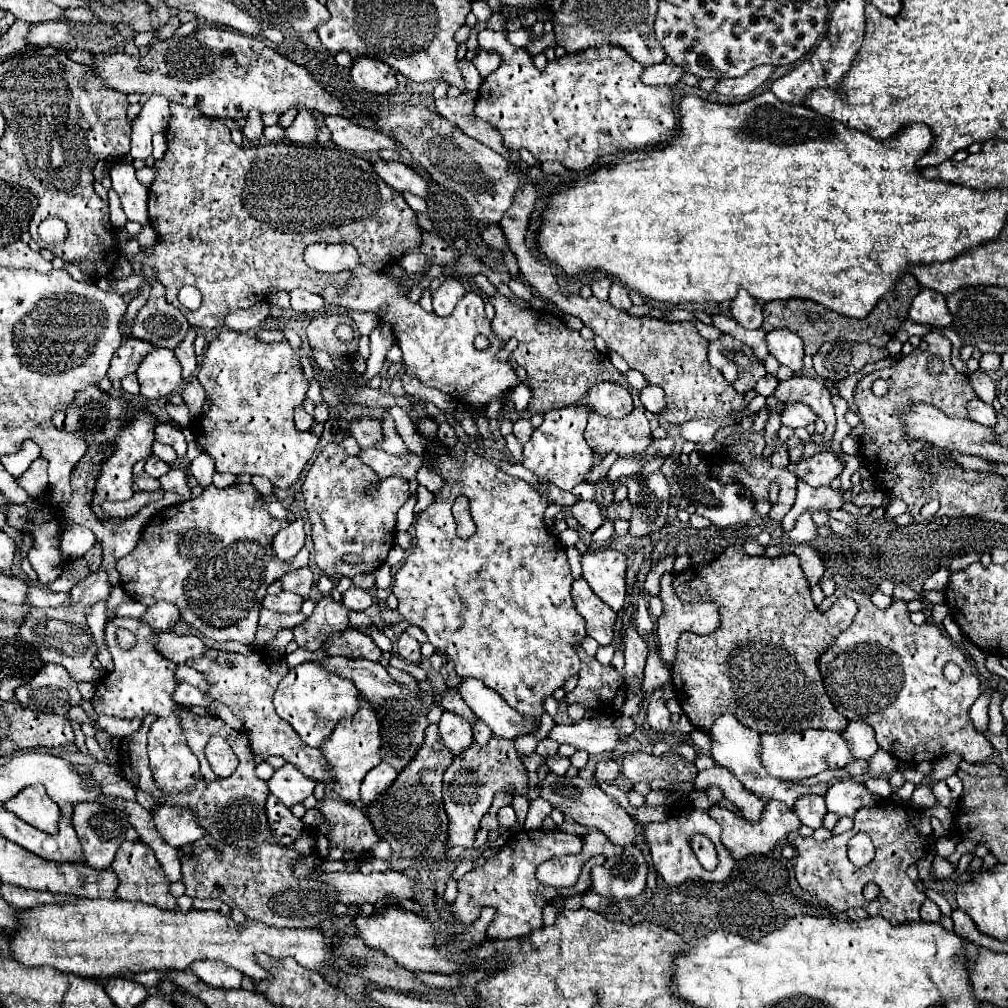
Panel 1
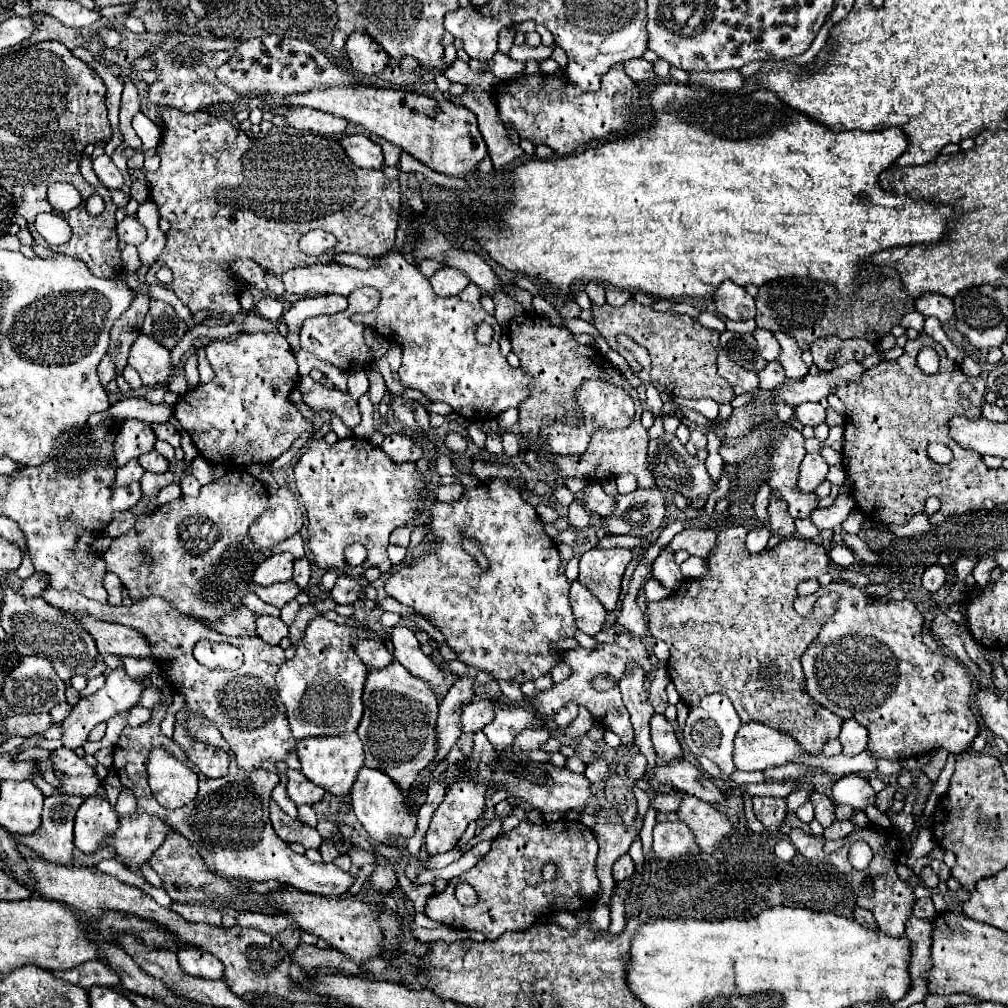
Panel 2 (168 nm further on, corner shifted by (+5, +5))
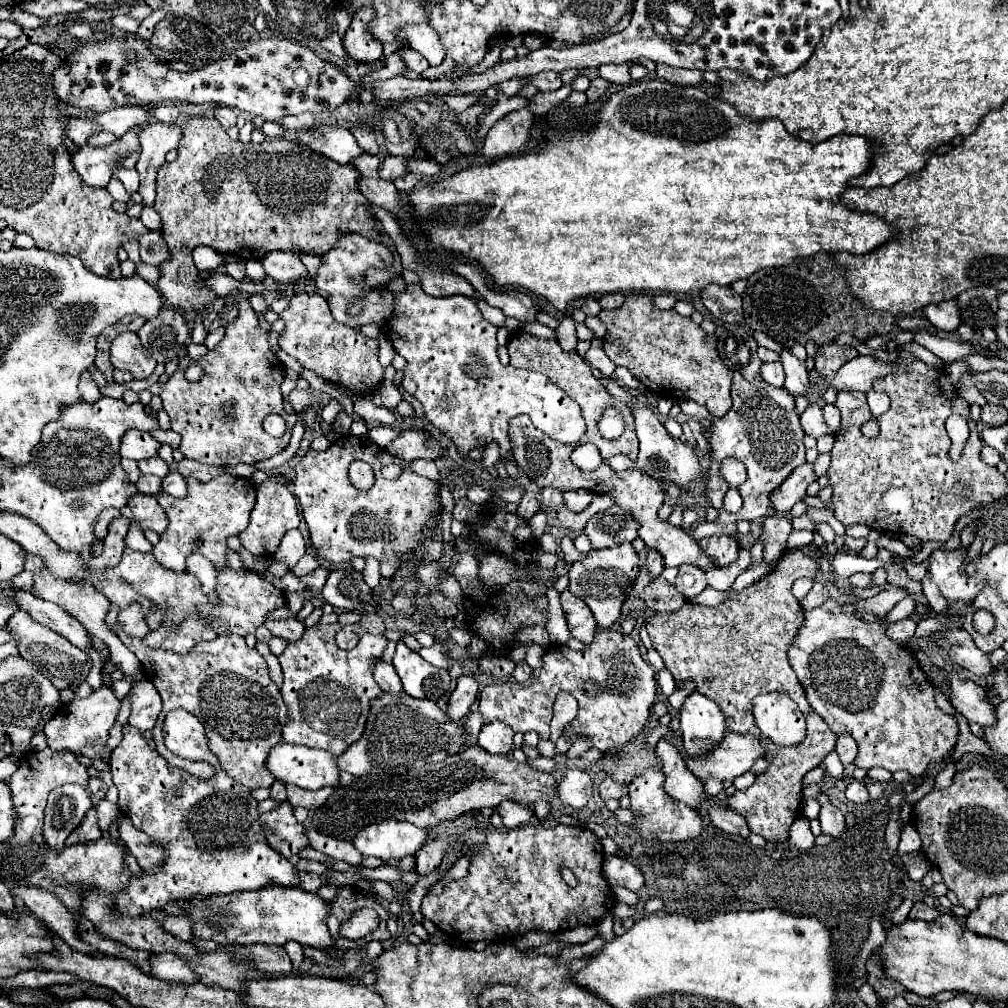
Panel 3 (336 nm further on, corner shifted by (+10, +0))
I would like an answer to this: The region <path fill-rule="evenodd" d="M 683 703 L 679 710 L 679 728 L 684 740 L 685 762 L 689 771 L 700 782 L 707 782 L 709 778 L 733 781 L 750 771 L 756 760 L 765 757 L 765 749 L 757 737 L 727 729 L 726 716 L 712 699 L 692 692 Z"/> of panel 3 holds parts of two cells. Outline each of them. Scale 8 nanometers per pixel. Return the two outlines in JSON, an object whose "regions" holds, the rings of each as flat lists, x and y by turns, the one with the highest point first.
{"regions":[[[692,692,679,710,684,756,707,756,720,746,726,733,726,716,716,702]],[[729,730,723,741,721,741,720,746,716,747,713,752,707,753,707,756,685,756,685,762,689,771,700,782,707,782,709,778,719,779,719,781,724,781,725,779,733,781,736,777,750,771,756,760,763,757,765,757,765,749,762,742,757,740,757,737]]]}

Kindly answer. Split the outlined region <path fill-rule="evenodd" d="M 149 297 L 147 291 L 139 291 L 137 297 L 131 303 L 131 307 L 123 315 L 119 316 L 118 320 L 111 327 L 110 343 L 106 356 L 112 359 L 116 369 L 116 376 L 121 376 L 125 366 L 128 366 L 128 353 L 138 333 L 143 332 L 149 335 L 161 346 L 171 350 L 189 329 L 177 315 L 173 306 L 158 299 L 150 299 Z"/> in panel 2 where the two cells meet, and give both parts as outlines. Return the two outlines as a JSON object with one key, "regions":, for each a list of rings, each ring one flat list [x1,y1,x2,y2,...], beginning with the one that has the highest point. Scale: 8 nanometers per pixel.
{"regions":[[[139,291,131,307,111,327,106,356,112,359,116,376,121,376,125,366,128,366,129,350,138,333,143,332,144,319,150,307,149,297,147,291]],[[150,299,149,311,144,319,143,333,171,350,185,336,188,329,173,306,158,299]]]}

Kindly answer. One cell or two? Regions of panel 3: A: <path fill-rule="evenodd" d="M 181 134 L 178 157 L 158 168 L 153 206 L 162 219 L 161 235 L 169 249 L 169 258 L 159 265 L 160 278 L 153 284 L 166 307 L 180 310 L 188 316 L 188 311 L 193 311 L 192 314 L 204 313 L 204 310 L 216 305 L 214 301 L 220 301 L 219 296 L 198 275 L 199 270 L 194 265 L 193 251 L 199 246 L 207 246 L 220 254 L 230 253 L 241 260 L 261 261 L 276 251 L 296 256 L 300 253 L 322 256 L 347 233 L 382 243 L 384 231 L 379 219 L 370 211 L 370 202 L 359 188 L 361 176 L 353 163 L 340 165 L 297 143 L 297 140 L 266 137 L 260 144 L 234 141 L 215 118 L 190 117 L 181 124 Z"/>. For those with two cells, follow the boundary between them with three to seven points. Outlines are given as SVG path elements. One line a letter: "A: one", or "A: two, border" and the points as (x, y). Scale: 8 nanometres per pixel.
A: one

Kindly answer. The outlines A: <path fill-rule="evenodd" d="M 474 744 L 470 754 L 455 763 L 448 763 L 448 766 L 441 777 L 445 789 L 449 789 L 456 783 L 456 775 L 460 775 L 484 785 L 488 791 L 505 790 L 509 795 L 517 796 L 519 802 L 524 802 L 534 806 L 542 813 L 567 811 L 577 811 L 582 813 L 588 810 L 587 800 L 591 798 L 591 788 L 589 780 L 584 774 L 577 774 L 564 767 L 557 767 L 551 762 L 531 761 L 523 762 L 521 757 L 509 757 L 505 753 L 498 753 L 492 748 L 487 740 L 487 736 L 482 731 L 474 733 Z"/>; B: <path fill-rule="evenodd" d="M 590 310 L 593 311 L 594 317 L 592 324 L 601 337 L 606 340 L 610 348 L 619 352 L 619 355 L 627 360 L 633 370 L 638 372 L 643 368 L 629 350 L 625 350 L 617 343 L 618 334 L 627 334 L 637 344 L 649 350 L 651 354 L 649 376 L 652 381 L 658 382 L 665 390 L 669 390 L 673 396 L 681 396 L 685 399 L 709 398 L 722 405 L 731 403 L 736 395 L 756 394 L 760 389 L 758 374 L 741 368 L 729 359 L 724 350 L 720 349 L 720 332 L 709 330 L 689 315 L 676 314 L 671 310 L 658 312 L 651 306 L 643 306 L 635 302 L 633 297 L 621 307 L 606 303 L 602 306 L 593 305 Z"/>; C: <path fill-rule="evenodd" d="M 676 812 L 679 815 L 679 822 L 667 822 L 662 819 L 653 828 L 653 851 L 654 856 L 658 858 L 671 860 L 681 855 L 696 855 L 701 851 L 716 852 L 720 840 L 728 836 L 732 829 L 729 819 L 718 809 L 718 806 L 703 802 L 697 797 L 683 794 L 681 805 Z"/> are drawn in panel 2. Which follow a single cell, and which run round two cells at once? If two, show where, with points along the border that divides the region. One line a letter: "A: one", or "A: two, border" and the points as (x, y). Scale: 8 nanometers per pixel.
A: one
B: two, border (720, 349), (716, 357), (717, 372), (736, 394)
C: two, border (680, 821), (690, 829), (695, 843), (702, 850)

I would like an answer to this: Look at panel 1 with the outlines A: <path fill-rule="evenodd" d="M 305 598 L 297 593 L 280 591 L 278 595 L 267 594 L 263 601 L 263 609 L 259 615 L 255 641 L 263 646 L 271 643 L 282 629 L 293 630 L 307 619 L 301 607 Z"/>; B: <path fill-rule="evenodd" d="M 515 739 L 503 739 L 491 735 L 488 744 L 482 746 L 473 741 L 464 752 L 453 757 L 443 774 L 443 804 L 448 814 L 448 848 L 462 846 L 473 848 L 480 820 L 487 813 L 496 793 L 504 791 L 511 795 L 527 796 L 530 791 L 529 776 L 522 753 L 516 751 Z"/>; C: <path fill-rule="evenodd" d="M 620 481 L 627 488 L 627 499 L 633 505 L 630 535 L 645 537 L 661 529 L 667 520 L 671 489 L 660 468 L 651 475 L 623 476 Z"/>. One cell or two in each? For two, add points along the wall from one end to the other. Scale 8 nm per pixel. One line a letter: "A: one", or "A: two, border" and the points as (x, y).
A: two, border (263, 608), (267, 607), (284, 612), (300, 611)
B: one
C: one

